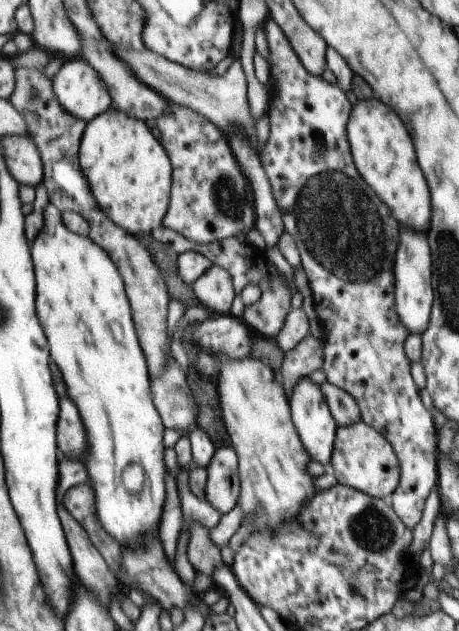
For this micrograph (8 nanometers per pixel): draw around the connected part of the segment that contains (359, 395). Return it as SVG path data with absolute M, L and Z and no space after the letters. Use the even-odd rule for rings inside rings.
M270 17L265 19L263 25L265 31L265 40L268 44L269 54L267 55L267 62L271 66L269 73L273 78L274 89L268 89L269 102L267 105L267 116L269 117L269 138L265 146L259 153L260 161L266 170L268 179L270 180L274 197L276 198L278 207L280 208L283 224L285 230L292 236L292 239L297 243L298 253L301 257L301 266L305 271L308 283L311 289L311 296L313 299L314 309L318 312L319 318L325 325L325 334L322 337L323 343L323 367L320 369L325 373L327 381L333 383L347 391L357 402L361 411L361 420L368 425L371 425L376 431L379 431L384 437L393 445L394 451L399 459L400 464L400 479L399 484L394 492L392 492L387 501L394 508L398 517L405 523L406 527L413 529L420 526L420 518L423 516L426 498L438 483L438 468L437 460L439 453L439 445L437 444L437 431L435 421L432 417L431 411L424 407L420 400L419 389L412 379L410 374L411 361L404 354L404 342L410 335L409 331L401 323L396 302L395 302L395 279L394 279L394 260L395 253L399 246L399 221L390 213L389 207L374 193L374 190L368 191L366 182L362 179L360 172L356 169L351 147L347 136L347 121L350 117L351 103L344 93L343 89L338 83L333 84L327 82L322 76L315 76L311 74L300 61L296 55L294 48L288 41L286 35L280 26ZM321 139L326 145L325 155L316 155L316 140Z

